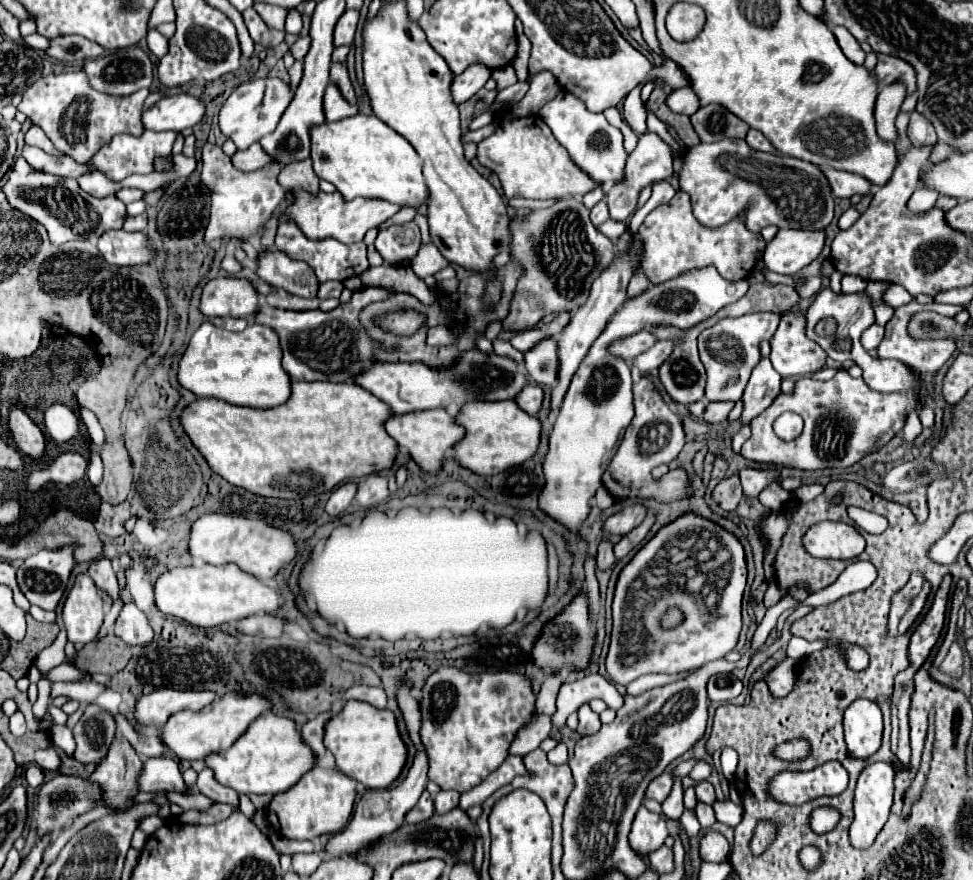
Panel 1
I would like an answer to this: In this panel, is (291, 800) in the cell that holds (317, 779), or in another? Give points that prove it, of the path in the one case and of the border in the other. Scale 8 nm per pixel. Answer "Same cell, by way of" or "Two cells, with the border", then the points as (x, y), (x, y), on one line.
Same cell, by way of (310, 792)

